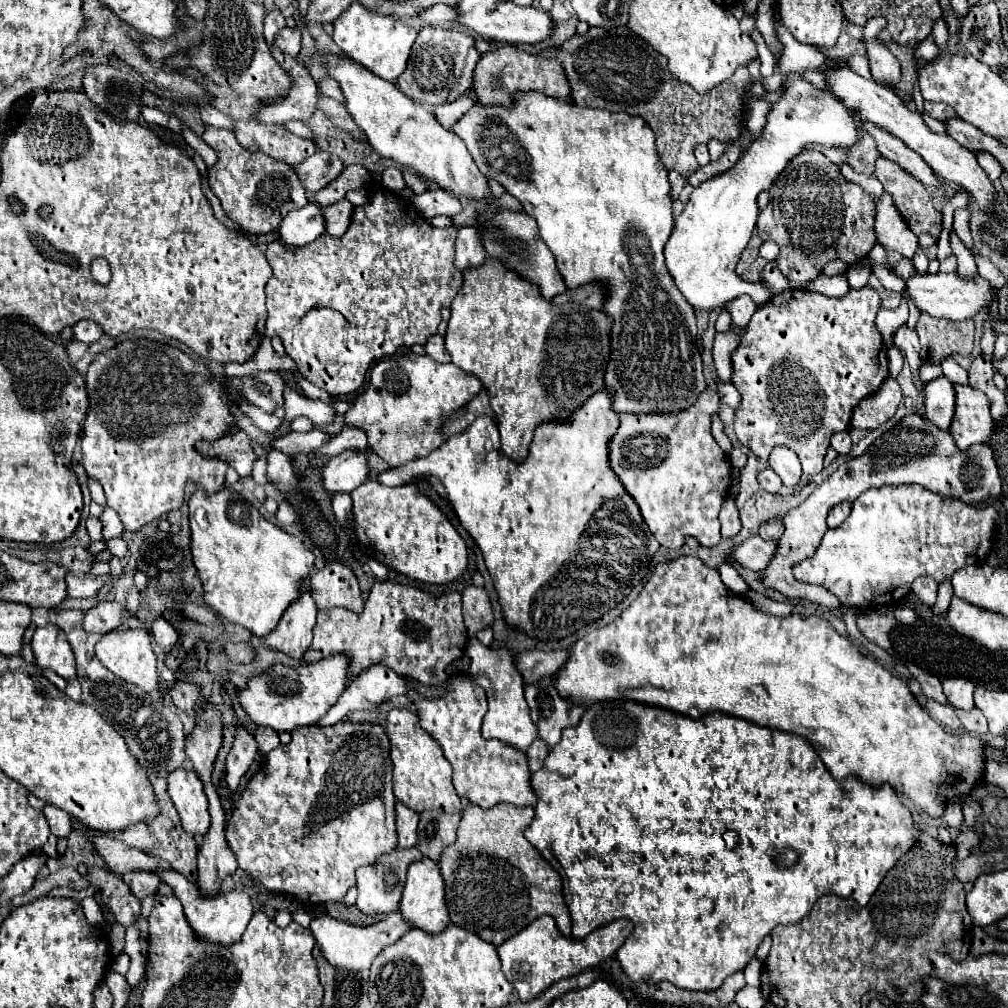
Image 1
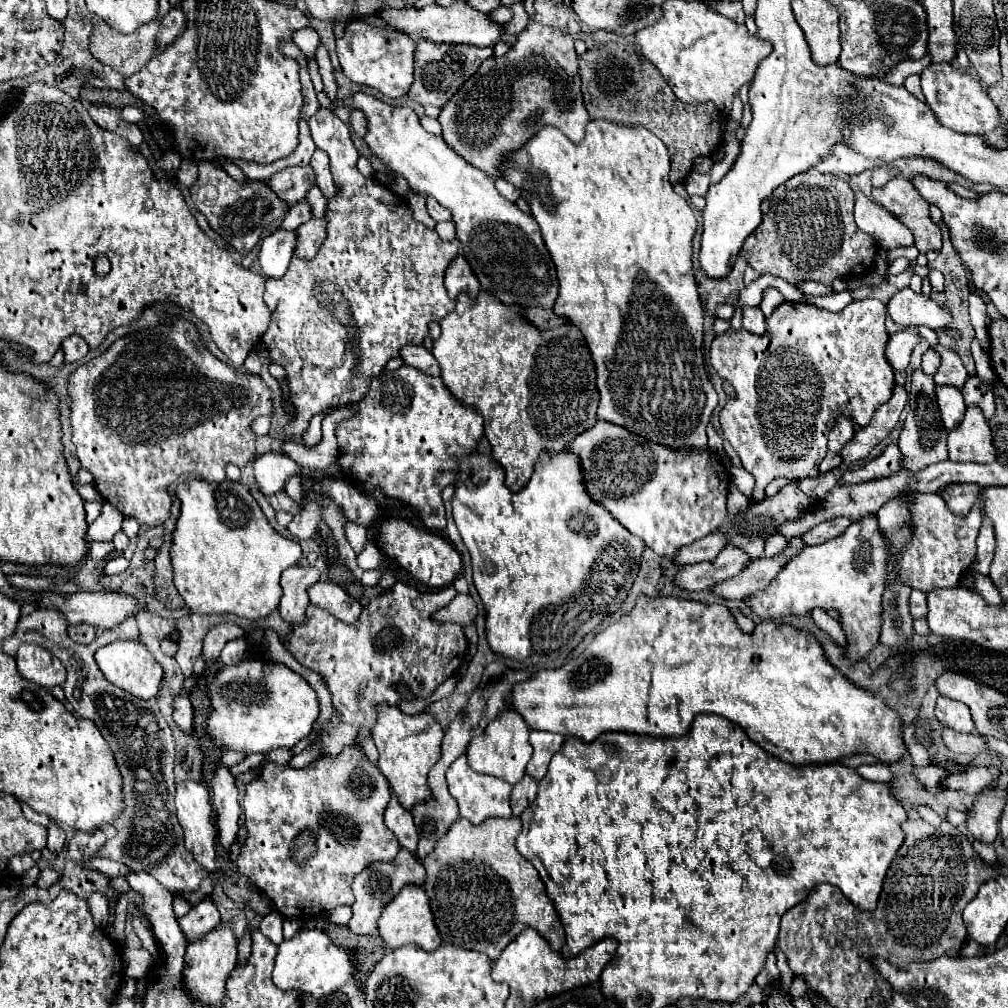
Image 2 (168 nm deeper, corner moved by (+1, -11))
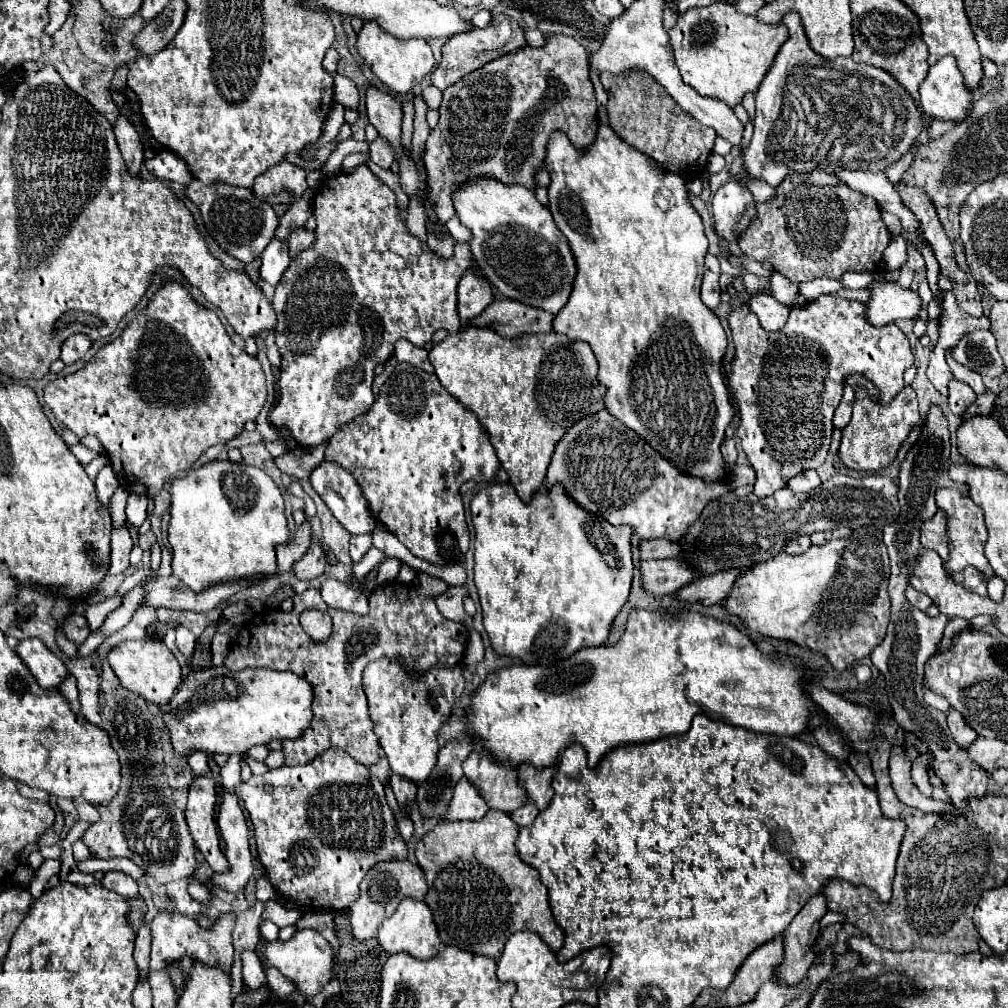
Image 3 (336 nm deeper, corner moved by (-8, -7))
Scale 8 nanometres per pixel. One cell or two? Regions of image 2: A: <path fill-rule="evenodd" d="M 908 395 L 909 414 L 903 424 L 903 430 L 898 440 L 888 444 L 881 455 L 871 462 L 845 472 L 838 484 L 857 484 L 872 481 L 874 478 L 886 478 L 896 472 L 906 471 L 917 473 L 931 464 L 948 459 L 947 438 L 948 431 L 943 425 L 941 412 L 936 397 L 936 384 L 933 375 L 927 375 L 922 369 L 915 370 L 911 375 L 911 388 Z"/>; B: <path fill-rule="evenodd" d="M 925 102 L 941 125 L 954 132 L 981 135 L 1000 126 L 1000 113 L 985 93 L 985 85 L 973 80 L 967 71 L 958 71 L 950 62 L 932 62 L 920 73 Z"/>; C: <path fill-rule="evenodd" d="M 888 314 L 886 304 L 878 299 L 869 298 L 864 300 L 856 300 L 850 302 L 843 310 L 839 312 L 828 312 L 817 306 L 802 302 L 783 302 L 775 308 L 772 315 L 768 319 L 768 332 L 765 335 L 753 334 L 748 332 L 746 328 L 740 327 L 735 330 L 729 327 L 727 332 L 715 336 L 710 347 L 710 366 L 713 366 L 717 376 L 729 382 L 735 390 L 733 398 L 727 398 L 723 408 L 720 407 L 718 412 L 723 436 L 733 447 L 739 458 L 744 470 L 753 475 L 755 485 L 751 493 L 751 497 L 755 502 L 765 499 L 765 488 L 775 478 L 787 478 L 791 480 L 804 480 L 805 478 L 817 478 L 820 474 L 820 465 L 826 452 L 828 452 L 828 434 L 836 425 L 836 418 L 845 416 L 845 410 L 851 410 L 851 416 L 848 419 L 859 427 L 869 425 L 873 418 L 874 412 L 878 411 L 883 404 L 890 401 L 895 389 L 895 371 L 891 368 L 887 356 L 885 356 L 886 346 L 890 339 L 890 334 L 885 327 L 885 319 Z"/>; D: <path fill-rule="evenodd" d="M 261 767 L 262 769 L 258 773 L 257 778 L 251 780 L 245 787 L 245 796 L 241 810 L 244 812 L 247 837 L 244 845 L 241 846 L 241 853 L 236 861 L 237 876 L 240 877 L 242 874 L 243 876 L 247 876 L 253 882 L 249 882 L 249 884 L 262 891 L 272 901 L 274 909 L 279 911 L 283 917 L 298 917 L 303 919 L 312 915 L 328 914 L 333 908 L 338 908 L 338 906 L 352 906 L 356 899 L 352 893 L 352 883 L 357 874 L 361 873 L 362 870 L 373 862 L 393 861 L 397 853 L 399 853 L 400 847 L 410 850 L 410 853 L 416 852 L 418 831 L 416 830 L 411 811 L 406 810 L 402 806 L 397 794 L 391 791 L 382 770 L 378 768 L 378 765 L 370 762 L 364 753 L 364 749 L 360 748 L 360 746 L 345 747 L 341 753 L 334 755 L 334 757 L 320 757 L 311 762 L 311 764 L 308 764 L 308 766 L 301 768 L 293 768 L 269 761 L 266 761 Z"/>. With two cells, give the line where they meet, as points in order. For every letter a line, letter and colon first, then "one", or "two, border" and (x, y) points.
A: two, border (896, 441), (896, 446), (902, 457), (902, 470)
B: one
C: one
D: two, border (391, 791), (383, 812), (383, 821), (400, 846)

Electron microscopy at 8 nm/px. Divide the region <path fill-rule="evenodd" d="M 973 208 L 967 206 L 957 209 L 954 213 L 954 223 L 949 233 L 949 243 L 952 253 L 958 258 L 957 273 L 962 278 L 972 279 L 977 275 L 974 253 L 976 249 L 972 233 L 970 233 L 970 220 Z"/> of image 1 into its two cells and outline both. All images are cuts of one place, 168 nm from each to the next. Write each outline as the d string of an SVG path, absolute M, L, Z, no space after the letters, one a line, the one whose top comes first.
M967 206L963 209L957 209L954 213L954 223L952 230L956 232L962 243L972 252L976 253L972 233L970 233L970 220L972 219L973 208Z
M954 230L949 233L949 243L952 253L958 258L957 273L962 278L974 278L974 275L977 275L975 257L972 256L972 252L966 248Z

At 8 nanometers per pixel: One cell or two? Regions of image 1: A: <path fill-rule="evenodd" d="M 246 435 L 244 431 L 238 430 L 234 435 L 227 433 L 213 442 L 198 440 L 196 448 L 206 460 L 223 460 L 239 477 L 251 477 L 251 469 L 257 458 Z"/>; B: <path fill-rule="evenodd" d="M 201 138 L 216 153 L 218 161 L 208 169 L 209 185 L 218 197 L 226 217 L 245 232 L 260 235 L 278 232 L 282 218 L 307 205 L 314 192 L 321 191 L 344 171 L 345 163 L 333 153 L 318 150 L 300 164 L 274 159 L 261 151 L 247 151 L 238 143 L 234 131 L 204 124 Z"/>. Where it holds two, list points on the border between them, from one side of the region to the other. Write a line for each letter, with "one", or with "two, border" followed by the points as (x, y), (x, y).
A: one
B: two, border (295, 164), (294, 172), (308, 197)

